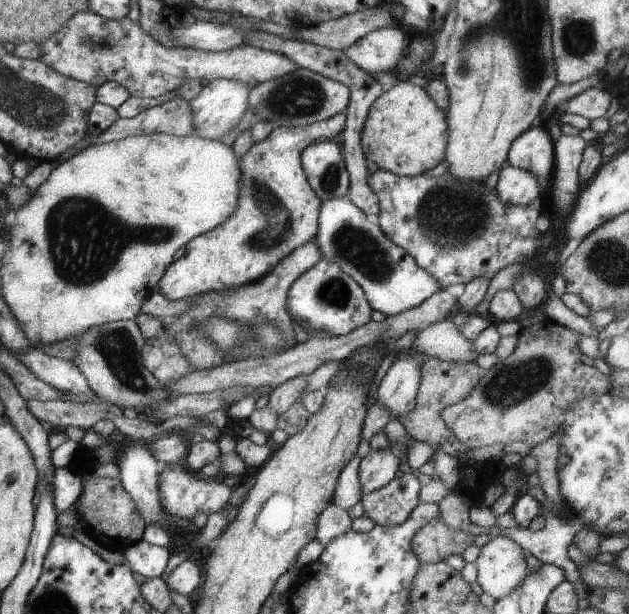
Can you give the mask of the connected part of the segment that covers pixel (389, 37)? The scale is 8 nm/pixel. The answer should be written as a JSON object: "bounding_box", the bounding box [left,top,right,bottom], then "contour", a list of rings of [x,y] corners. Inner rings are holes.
{"bounding_box":[344,25,408,74],"contour":[[[396,25],[376,28],[348,46],[344,54],[366,74],[394,72],[407,39],[408,35]]]}

